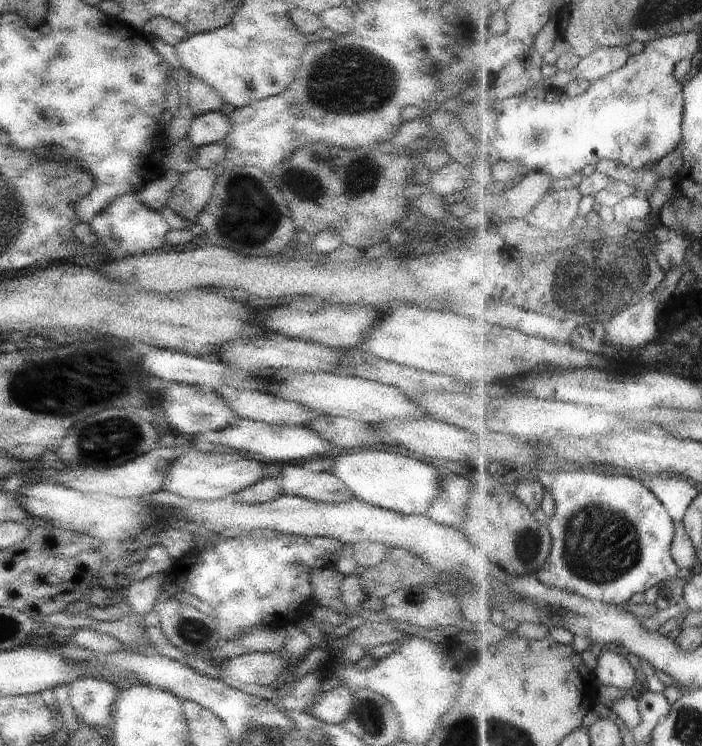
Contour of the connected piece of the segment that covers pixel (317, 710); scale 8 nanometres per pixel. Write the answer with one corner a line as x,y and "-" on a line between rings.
346,684
330,688
329,691
319,694
316,703
312,704
310,713
321,721
343,725
352,712
354,694

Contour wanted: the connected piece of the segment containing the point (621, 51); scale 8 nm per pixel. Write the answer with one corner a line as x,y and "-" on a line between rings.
627,47
600,48
584,57
576,66
576,78
588,78
593,83
628,64
633,54

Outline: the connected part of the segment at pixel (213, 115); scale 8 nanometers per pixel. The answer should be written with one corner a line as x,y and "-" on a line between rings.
221,110
195,116
188,134
189,141
193,146
199,147
210,143
222,143
233,129
229,118

